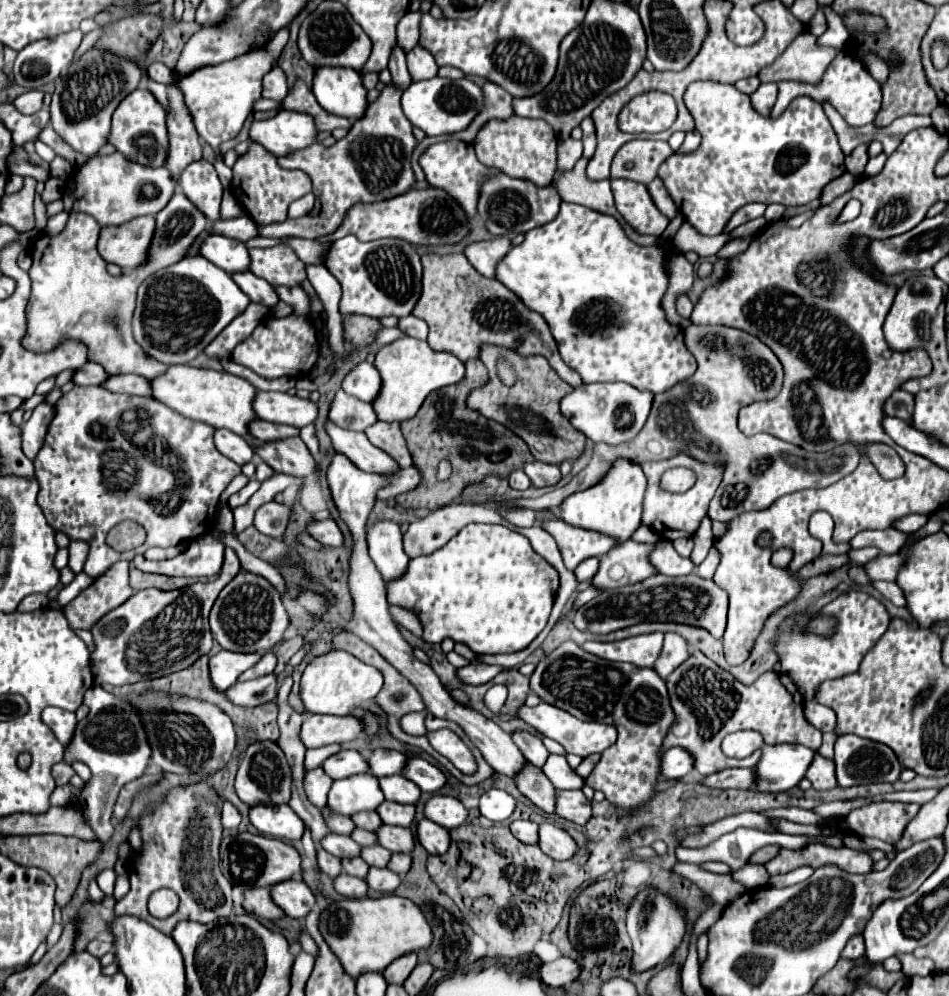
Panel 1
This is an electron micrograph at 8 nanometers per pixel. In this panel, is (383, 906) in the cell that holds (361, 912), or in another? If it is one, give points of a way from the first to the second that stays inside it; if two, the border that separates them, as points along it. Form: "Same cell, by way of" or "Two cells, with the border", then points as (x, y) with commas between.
Same cell, by way of (372, 906)

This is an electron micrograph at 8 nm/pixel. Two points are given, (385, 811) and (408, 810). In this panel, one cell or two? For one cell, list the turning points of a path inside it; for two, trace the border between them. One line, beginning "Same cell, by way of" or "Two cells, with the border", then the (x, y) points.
Same cell, by way of (395, 819)

